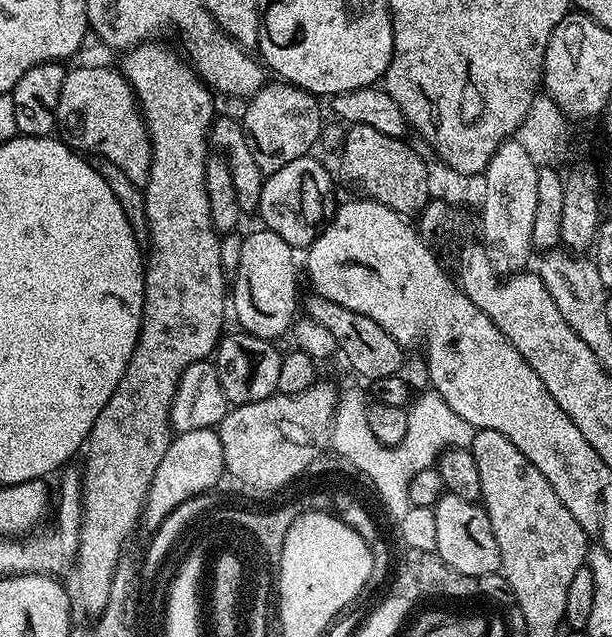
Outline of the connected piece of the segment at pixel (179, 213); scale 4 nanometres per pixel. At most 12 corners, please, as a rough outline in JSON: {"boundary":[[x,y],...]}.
{"boundary":[[119,64],[151,145],[141,332],[85,438],[75,599],[105,610],[183,369],[226,330],[214,92]]}

